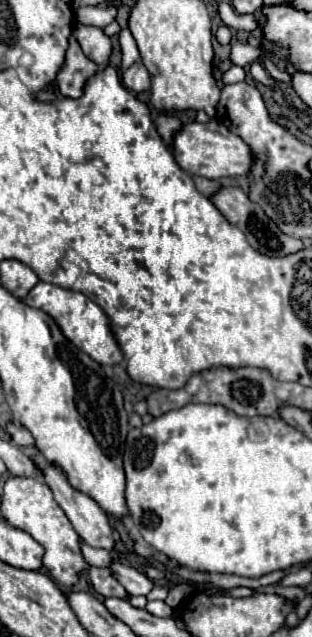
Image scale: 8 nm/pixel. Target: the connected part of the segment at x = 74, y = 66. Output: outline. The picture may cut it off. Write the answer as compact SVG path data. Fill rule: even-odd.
M70 37L70 47L66 51L66 63L60 69L58 79L56 79L56 83L60 87L60 93L64 97L70 97L70 99L82 97L86 81L90 77L94 77L96 71L98 71L98 65L94 61L90 61L82 53L80 45L76 43L76 39Z

